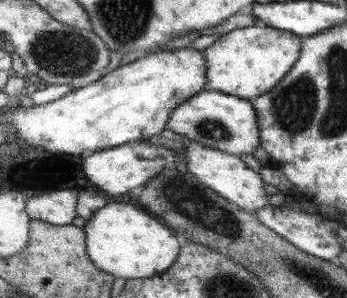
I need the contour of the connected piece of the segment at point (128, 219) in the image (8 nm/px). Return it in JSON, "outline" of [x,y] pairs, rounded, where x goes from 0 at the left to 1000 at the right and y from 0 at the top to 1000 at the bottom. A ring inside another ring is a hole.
{"outline":[[[354,678],[291,698],[248,742],[254,852],[297,913],[372,936],[435,933],[481,913],[524,852],[524,802],[493,765],[464,752],[429,711]]]}

